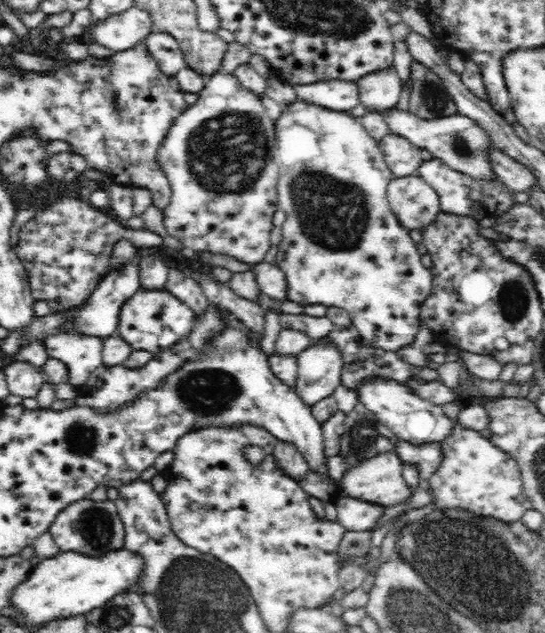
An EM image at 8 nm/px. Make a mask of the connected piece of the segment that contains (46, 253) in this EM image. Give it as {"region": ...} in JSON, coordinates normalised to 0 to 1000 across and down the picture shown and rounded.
{"region":[[[116,311],[68,332],[64,341],[40,357],[29,389],[31,403],[44,411],[62,474],[90,477],[97,493],[130,480],[152,480],[176,445],[202,423],[204,395],[218,374],[237,374],[248,390],[297,390],[294,371],[273,362],[229,360],[224,349],[204,332],[174,329],[145,313]]]}

